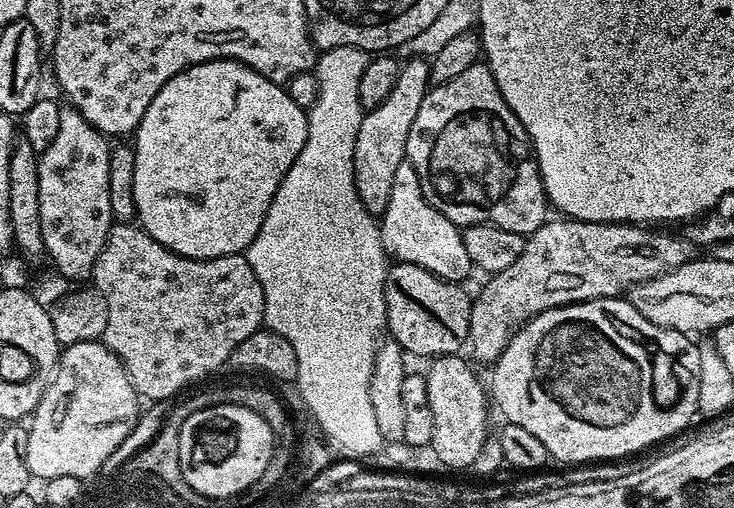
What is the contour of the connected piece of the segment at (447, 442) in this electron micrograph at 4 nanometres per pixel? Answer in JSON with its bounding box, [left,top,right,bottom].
[423,354,490,469]

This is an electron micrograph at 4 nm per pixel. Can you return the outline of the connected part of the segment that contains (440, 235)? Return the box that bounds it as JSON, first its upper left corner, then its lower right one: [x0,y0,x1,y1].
[378,158,473,282]

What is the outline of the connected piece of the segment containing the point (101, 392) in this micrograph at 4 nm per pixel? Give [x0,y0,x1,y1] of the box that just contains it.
[26,342,141,482]

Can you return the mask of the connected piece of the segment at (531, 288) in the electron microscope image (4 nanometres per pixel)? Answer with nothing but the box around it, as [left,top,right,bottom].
[467,218,698,366]

